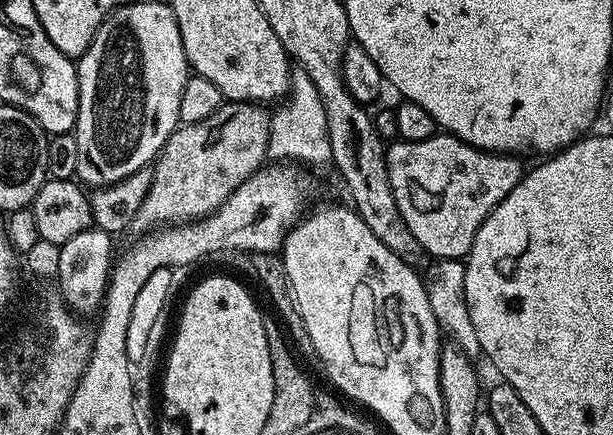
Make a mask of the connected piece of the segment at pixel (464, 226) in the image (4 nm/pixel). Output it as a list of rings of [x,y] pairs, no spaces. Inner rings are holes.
[[[436,134],[425,142],[395,142],[386,149],[387,173],[393,181],[397,210],[405,218],[405,226],[417,238],[420,249],[445,260],[458,261],[466,257],[473,238],[486,216],[517,186],[521,175],[520,161],[506,154],[482,152],[450,134]]]

